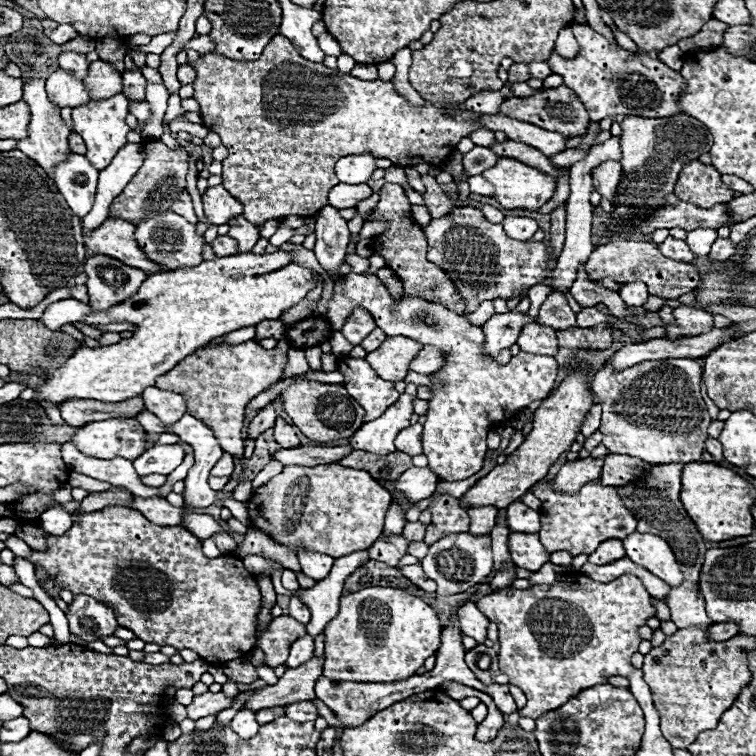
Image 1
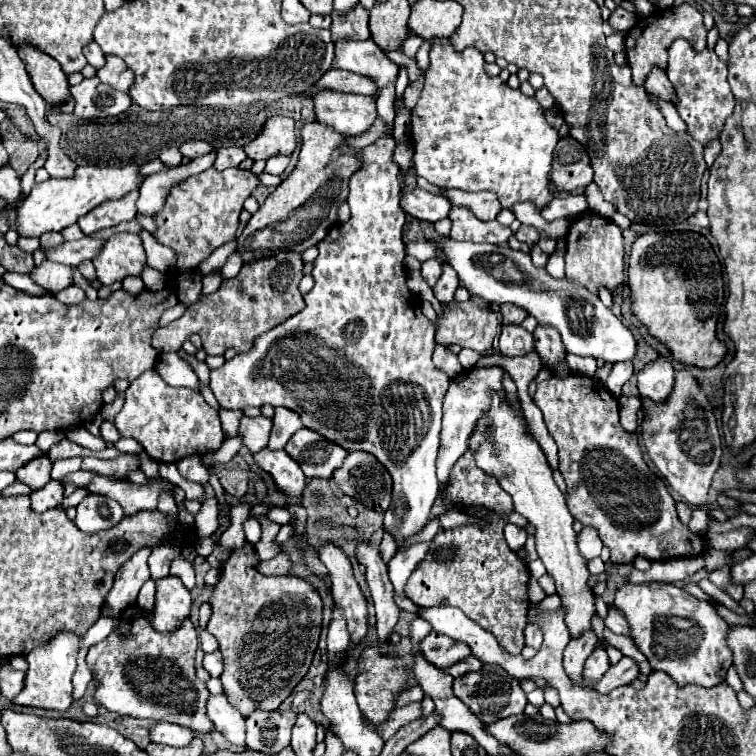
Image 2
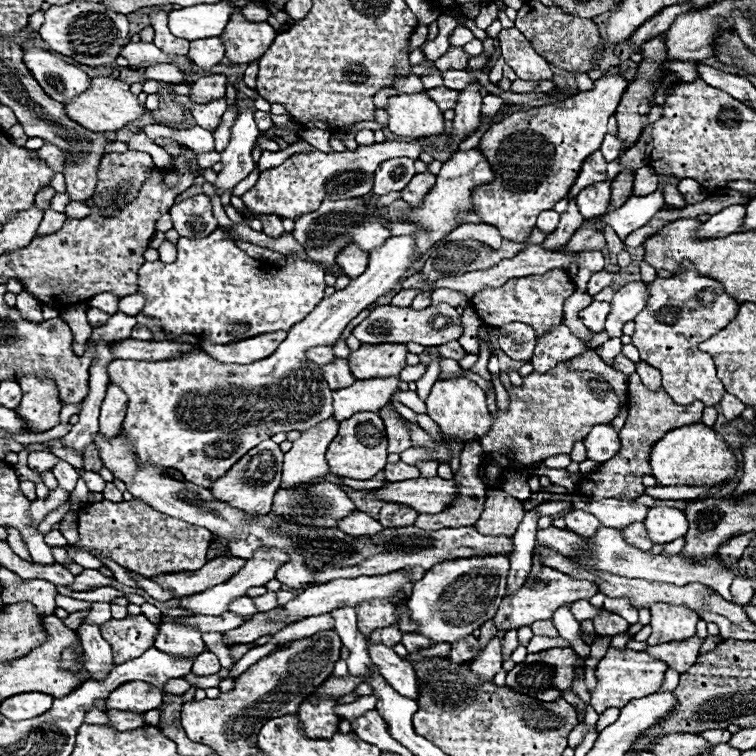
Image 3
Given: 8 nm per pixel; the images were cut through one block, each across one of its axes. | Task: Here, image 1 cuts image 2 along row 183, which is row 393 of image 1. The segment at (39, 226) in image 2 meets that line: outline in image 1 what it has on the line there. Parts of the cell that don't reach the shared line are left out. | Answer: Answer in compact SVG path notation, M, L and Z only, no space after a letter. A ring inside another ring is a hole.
M276 250L272 254L234 254L234 256L242 256L242 258L224 256L224 262L222 258L214 258L214 260L204 260L200 266L194 266L194 268L180 268L176 272L152 274L144 280L144 284L132 298L124 300L118 306L112 306L106 312L92 310L90 316L82 320L84 324L92 326L92 324L108 324L108 322L132 322L136 326L134 336L120 340L114 346L78 348L76 354L60 368L41 376L42 382L38 386L40 396L54 404L60 404L62 400L68 400L68 398L122 402L122 400L140 396L144 388L156 384L158 376L172 370L172 366L180 364L188 354L194 354L200 346L206 346L214 338L220 338L244 326L256 326L262 320L278 320L284 310L292 308L294 304L306 298L306 294L316 286L316 280L319 277L310 268L290 263L292 254L284 250Z

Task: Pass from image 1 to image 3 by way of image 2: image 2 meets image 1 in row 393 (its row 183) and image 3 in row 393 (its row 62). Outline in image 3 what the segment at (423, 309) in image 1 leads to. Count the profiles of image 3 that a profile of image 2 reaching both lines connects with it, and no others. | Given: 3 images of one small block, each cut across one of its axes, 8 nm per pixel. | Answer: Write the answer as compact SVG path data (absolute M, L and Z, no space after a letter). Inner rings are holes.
M454 378L454 380L442 380L432 386L430 396L426 398L428 416L442 428L444 434L460 436L464 440L478 440L488 430L492 430L492 416L486 408L486 394L480 386L474 386L468 378Z

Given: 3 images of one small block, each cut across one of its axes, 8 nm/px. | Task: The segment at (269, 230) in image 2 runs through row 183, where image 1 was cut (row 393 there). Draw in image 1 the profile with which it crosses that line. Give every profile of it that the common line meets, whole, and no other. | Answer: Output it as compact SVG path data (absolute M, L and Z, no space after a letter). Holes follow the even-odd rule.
M296 380L280 394L280 398L292 422L302 430L306 438L316 442L334 442L340 438L350 438L364 424L364 410L340 384Z

